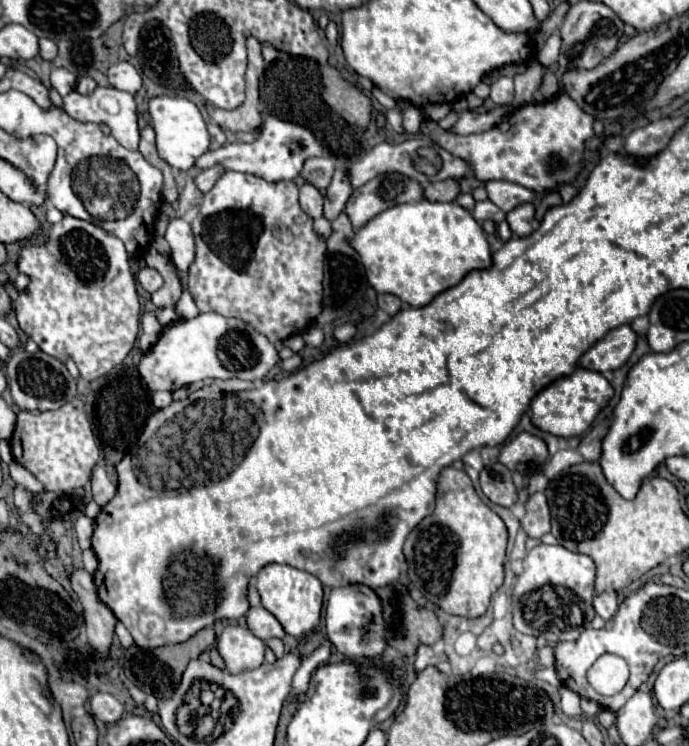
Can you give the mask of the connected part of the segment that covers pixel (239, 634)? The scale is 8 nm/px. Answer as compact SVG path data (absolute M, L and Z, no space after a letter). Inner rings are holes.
M228 625L218 639L218 651L224 657L226 669L238 673L242 669L260 667L264 663L266 645L262 639L250 633L248 627Z

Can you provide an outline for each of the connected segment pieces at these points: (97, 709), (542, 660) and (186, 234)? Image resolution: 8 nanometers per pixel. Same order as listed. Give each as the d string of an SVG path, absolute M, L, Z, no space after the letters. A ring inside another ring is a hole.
M94 693L90 705L92 705L92 715L98 717L102 723L116 723L124 713L120 701L110 693Z
M546 645L546 647L542 647L540 651L538 651L538 663L542 665L542 667L554 667L554 649L550 647L550 645Z
M180 217L170 219L164 239L170 245L170 261L178 271L188 271L190 263L194 261L194 235L190 223Z

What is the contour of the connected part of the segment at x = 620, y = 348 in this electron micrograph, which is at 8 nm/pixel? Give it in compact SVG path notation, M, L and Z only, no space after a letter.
M622 325L618 329L612 329L610 333L606 333L606 337L602 337L602 341L596 341L582 355L580 367L592 369L598 373L622 367L634 351L636 337L638 335L630 325Z

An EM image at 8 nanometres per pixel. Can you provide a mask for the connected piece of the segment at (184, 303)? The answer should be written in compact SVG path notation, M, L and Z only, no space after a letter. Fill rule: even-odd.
M186 293L186 295L182 295L178 299L178 303L176 303L176 315L178 315L178 319L192 319L192 317L198 315L198 307L194 305L192 295Z

